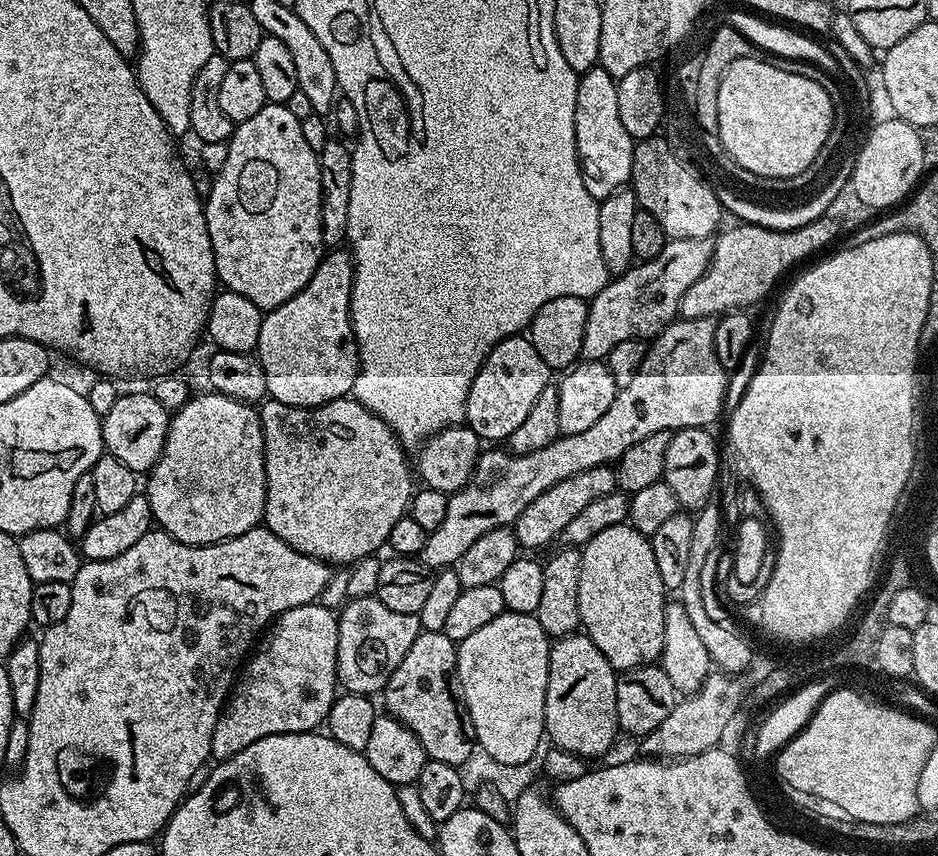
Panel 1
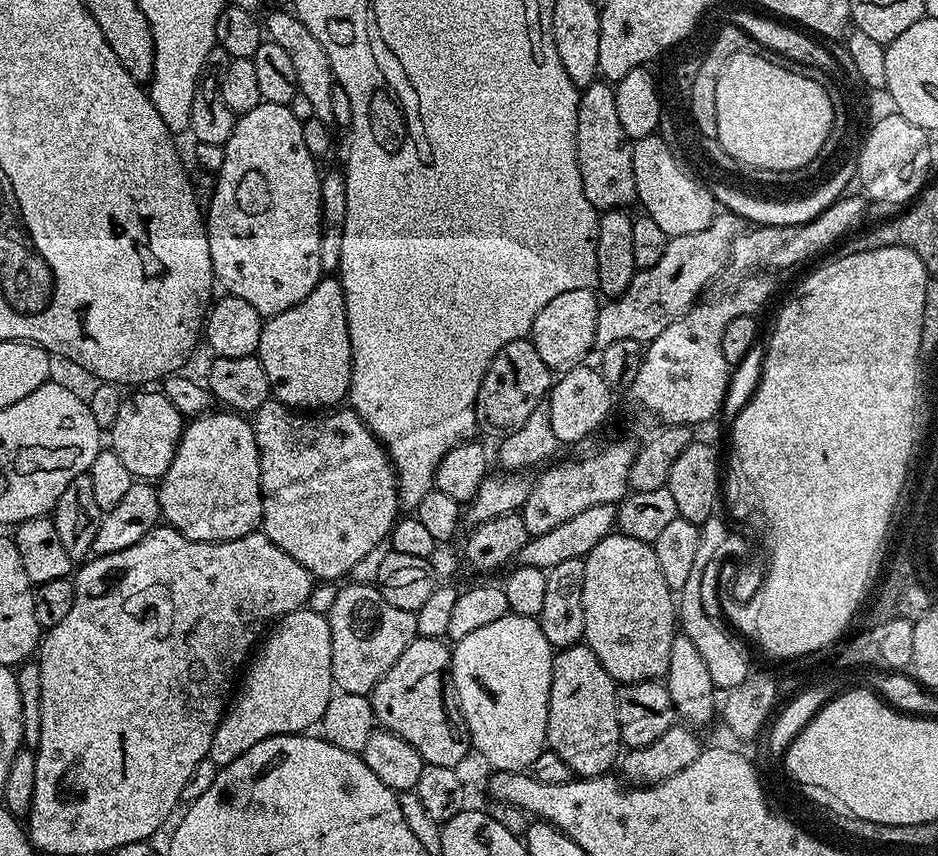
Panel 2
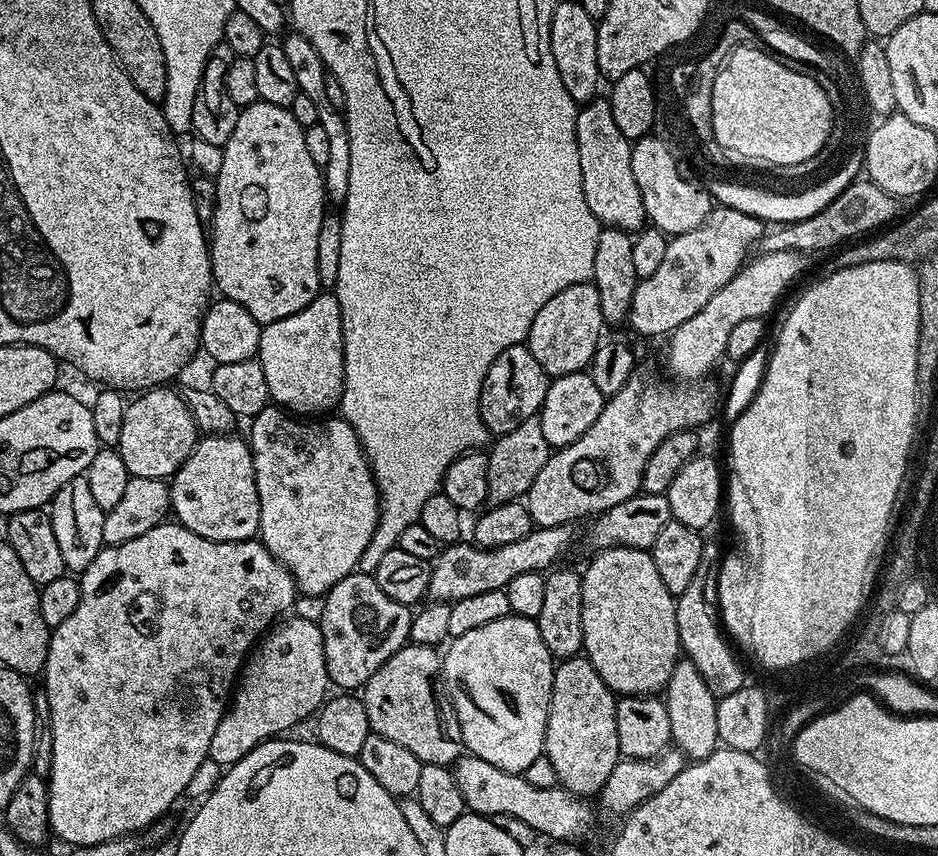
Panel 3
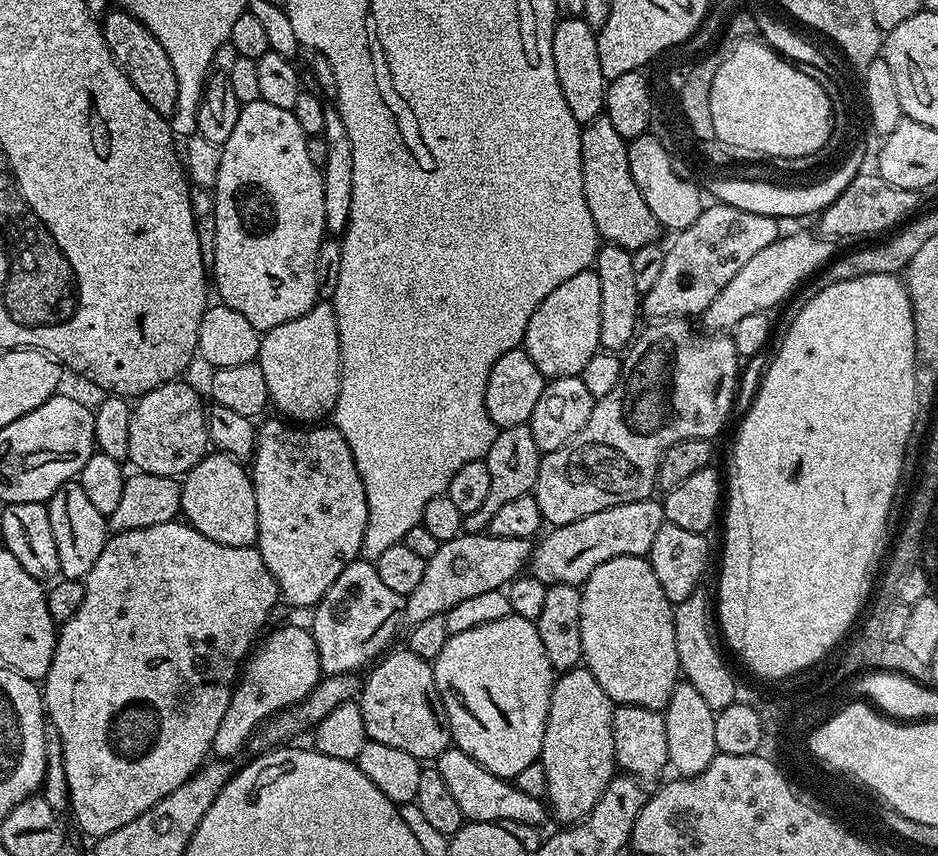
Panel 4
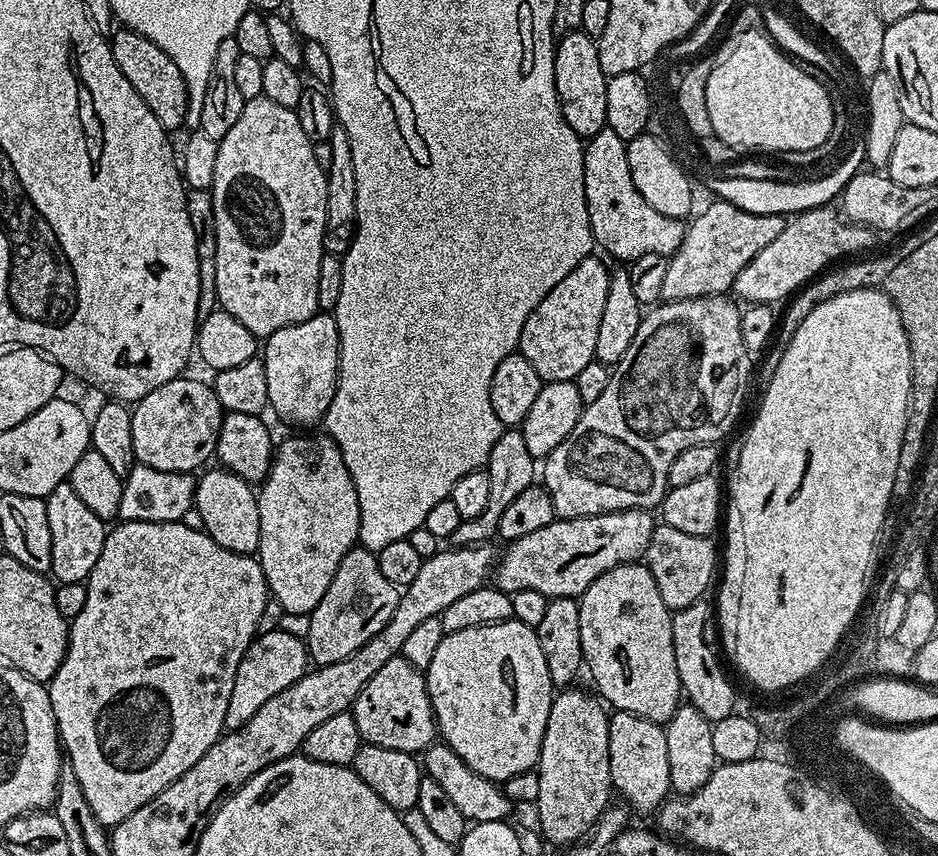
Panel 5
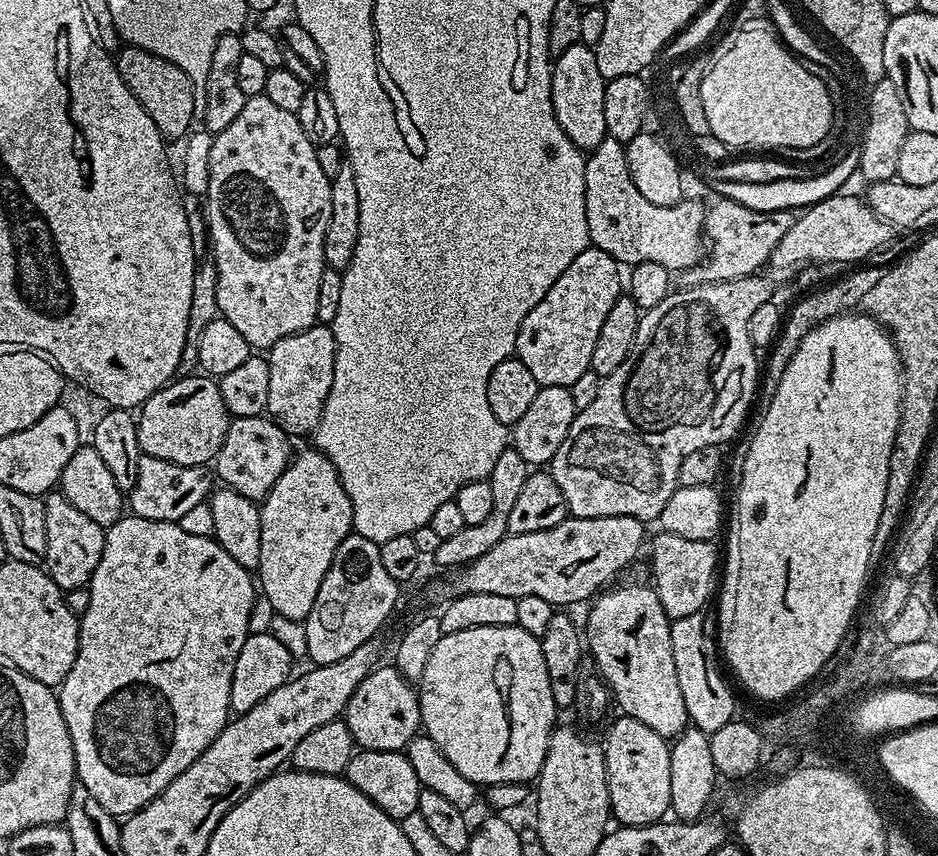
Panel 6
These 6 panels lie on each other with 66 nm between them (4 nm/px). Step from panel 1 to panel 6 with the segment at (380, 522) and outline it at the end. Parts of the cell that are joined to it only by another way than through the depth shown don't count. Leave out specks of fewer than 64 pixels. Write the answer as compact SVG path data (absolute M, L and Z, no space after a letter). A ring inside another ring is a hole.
M309 446L305 452L297 451L291 457L285 472L274 482L259 509L262 522L259 591L270 598L270 606L274 606L278 616L303 622L310 614L310 606L314 606L314 598L318 598L318 586L322 586L322 578L326 578L326 570L330 570L334 550L338 550L338 546L342 546L344 539L353 531L350 498L346 498L346 490L342 490L334 462L330 462L330 458L326 458L319 448Z

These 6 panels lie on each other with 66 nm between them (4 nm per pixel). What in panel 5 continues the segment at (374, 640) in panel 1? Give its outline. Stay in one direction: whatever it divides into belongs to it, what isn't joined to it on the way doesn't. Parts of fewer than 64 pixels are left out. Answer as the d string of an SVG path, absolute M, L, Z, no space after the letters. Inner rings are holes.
M359 546L351 548L338 562L338 570L334 570L334 578L322 594L322 602L310 614L310 630L306 637L308 654L313 665L342 662L350 654L354 654L394 614L400 601L401 589L396 588L382 575L382 566L378 566L378 555L368 548Z

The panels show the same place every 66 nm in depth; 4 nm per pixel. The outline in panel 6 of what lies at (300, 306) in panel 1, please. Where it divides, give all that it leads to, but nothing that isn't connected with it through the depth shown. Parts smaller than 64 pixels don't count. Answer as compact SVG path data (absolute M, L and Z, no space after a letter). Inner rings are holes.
M319 322L298 334L290 334L279 340L273 348L267 349L266 359L270 366L270 398L267 415L273 423L281 428L289 437L304 436L315 433L316 427L326 406L326 398L330 394L330 382L334 382L334 358L336 357L336 339L331 327Z

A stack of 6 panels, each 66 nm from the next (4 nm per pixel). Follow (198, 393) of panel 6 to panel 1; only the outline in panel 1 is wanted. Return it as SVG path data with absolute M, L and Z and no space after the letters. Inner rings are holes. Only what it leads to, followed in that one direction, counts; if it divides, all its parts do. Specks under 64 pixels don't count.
M125 391L114 402L110 414L103 416L100 421L107 455L118 458L118 462L126 462L126 466L130 466L130 470L134 473L151 472L164 449L169 419L170 412L163 408L151 391Z

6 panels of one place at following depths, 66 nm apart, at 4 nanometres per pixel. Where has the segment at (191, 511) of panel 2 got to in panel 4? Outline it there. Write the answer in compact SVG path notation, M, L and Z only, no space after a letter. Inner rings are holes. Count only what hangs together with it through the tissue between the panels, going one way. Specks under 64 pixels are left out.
M209 454L188 471L180 485L180 510L194 530L222 546L251 548L255 545L258 506L252 477L249 469L231 455Z

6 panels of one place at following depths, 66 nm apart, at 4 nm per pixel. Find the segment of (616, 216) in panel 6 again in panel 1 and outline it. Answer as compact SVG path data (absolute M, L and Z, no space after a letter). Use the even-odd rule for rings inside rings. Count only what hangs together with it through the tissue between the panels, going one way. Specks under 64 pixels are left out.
M605 68L579 73L574 102L574 138L586 190L597 200L610 198L619 188L629 187L634 166L634 141L618 115L618 80Z

